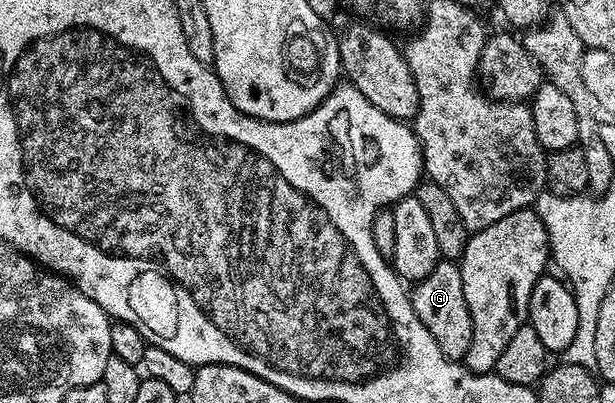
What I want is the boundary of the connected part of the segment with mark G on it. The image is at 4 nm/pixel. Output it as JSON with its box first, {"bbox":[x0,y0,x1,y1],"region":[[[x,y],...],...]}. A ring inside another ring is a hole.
{"bbox":[411,261,471,360],"region":[[[442,261],[417,283],[412,284],[411,298],[415,317],[423,321],[423,329],[431,333],[435,345],[439,345],[439,353],[445,359],[464,360],[467,349],[471,349],[471,313],[467,309],[467,297],[463,297],[463,277],[461,268],[456,262]]]}

